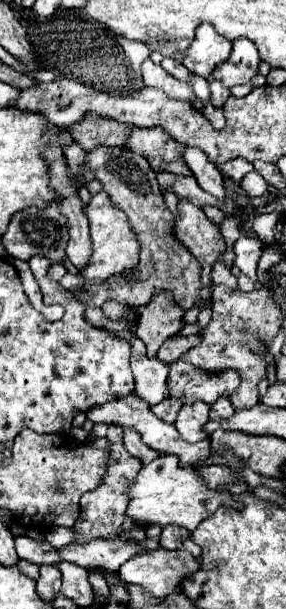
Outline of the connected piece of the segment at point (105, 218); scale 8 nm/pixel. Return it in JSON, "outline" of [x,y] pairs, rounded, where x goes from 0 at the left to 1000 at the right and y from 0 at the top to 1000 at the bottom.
{"outline":[[[353,314],[318,323],[304,337],[290,337],[290,350],[311,360],[311,383],[318,383],[318,425],[297,438],[276,438],[276,452],[297,458],[381,458],[395,452],[451,448],[486,429],[486,399],[458,376],[444,376],[444,356],[423,346],[388,340],[388,330]]]}

